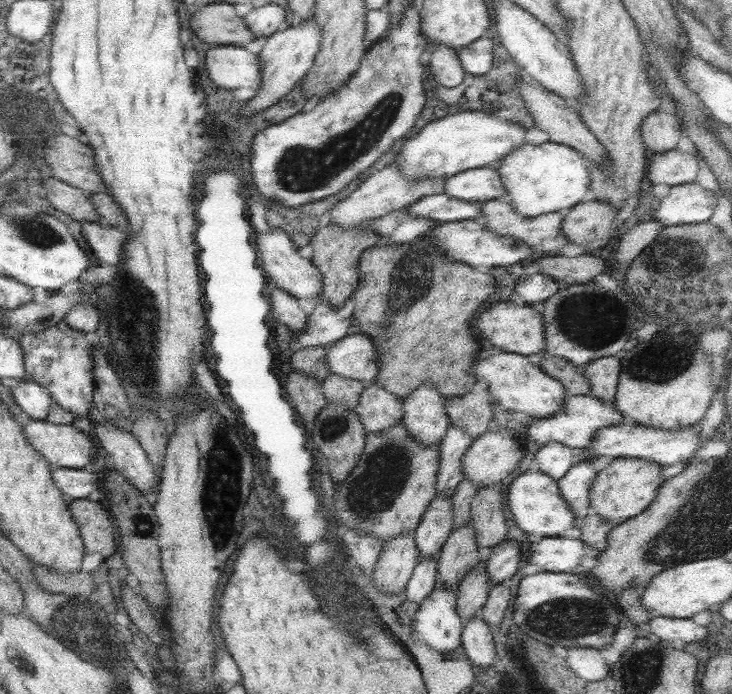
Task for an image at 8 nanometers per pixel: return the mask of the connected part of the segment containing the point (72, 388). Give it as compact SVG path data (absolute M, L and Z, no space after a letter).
M61 320L45 330L34 333L17 334L15 336L21 355L23 355L23 367L26 371L26 379L43 386L43 389L49 391L51 400L55 405L73 413L73 416L88 416L87 412L92 407L92 392L94 388L94 379L91 365L91 343L85 339L85 332L75 330L65 321Z

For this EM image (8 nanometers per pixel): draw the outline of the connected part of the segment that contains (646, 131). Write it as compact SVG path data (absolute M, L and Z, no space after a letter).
M663 101L651 114L643 118L639 131L641 143L647 150L662 153L673 150L679 140L680 123L669 101Z

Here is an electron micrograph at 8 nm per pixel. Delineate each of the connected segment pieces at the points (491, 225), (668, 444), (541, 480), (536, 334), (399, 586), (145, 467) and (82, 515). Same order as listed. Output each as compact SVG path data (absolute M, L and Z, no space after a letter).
M507 195L481 203L479 205L479 216L477 217L483 219L483 223L485 223L486 228L491 233L495 233L496 236L519 240L526 246L529 246L536 255L542 251L545 253L554 252L568 244L566 237L562 233L562 212L550 212L535 217L523 217L519 213L515 213L515 209L511 207Z
M623 418L621 423L613 426L605 426L599 428L587 449L591 454L596 456L609 456L609 458L639 458L645 461L651 461L661 467L687 460L689 456L693 456L699 448L699 444L705 440L699 434L695 434L693 427L685 427L683 429L655 429L647 425L639 425L633 419Z
M523 467L518 470L515 478L510 482L508 490L505 491L507 508L513 515L517 528L528 534L537 534L543 538L557 537L559 532L575 527L573 523L574 513L569 505L563 501L557 481L541 471L528 470Z
M517 300L491 304L475 318L473 328L479 339L484 338L493 348L499 348L505 352L527 357L530 354L543 354L543 348L545 348L543 317L539 313L539 307L527 306Z
M403 531L382 543L371 575L371 584L379 593L399 593L404 590L418 563L419 551L415 544L413 531Z
M95 422L93 436L107 456L111 458L113 471L131 482L133 488L145 495L145 490L151 490L155 484L155 467L147 460L137 439L129 430L114 428L106 422Z
M79 498L67 501L67 509L71 519L79 527L85 554L98 552L102 557L113 554L117 536L112 516L104 503Z

